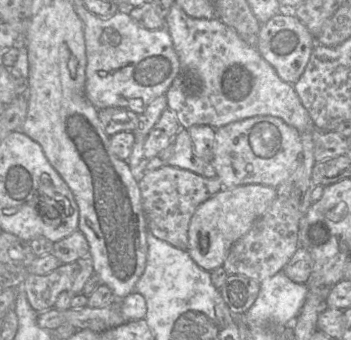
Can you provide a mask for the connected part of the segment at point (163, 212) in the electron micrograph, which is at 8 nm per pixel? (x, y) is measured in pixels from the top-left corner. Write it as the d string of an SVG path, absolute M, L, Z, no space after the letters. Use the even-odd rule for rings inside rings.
M165 165L145 172L139 181L142 206L148 231L156 238L181 250L188 248L188 230L196 209L223 189L217 178L205 178L191 171Z

